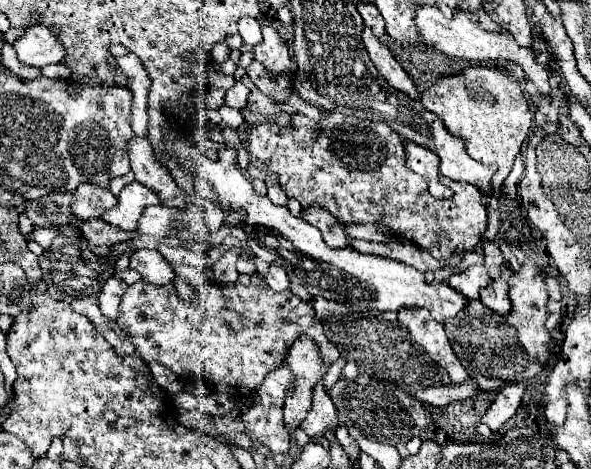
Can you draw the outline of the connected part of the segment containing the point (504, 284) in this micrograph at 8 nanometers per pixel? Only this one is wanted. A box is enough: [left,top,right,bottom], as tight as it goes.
[480,265,512,315]

